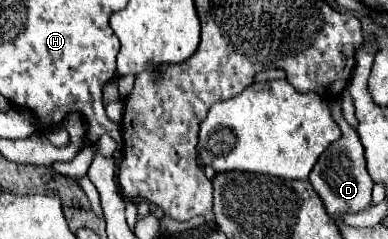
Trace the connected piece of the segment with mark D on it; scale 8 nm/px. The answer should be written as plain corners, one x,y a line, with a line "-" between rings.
338,100
328,102
334,120
338,122
342,136
338,142
332,142
326,152
320,154
318,162
314,164
314,170
310,172
310,184
314,186
314,190
318,192
318,196
322,198
326,210
330,216
336,216
338,212
360,212
366,210
370,206
370,192
372,192
372,178
366,170
366,160
364,160
364,150
362,150
362,142
356,134
356,130
352,126
348,126
348,122
342,118
342,108

